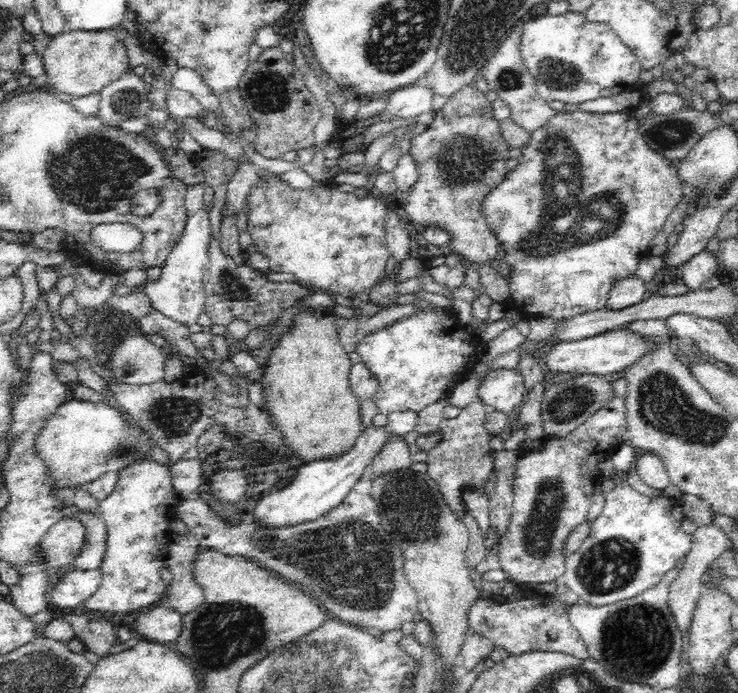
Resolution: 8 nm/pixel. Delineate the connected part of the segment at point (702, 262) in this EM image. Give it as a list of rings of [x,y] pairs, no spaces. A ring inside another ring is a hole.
[[[707,249],[702,250],[696,256],[692,256],[681,269],[680,280],[690,288],[690,291],[701,288],[714,274],[720,274],[716,254]]]

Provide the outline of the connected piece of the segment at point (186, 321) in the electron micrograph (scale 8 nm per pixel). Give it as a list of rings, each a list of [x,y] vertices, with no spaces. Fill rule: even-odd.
[[[203,204],[194,214],[187,218],[186,228],[180,236],[180,242],[168,256],[166,264],[161,268],[161,276],[155,282],[146,280],[141,290],[151,299],[152,307],[162,312],[168,318],[184,325],[196,324],[198,316],[204,312],[204,274],[207,250],[211,240],[210,211],[212,206]]]

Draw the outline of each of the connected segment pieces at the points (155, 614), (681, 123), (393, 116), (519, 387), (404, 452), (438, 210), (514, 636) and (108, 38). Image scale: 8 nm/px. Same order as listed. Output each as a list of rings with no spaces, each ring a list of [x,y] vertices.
[[[154,604],[146,612],[140,612],[134,620],[136,632],[142,638],[160,644],[174,642],[179,637],[182,623],[182,615],[164,604]]]
[[[680,110],[670,116],[649,113],[639,119],[639,132],[652,149],[672,160],[684,158],[711,128],[720,122],[708,110]]]
[[[412,85],[387,95],[388,104],[374,118],[376,122],[390,122],[399,118],[416,118],[432,109],[434,96],[427,87]]]
[[[508,368],[492,372],[477,388],[477,397],[488,412],[506,415],[523,403],[525,394],[524,377]]]
[[[392,434],[392,436],[386,438],[386,442],[384,442],[384,446],[382,446],[380,452],[373,456],[372,463],[369,467],[369,471],[372,474],[389,473],[396,469],[410,467],[413,463],[412,452],[410,452],[410,444],[404,440],[404,437],[398,434]]]
[[[474,84],[462,87],[457,90],[440,110],[436,111],[434,118],[432,118],[432,123],[429,124],[421,134],[414,134],[410,142],[410,148],[405,151],[409,154],[413,161],[418,165],[419,178],[416,184],[410,188],[408,194],[406,194],[404,199],[404,210],[408,212],[405,218],[413,224],[422,224],[422,226],[428,226],[428,228],[443,228],[450,235],[450,242],[448,244],[447,252],[458,254],[463,260],[470,261],[471,263],[480,265],[487,265],[490,260],[494,260],[498,252],[498,237],[496,237],[496,231],[492,229],[490,223],[488,223],[487,218],[483,215],[484,202],[487,201],[487,196],[494,190],[500,182],[504,182],[504,178],[508,176],[508,173],[512,170],[508,167],[508,162],[510,162],[510,145],[504,139],[502,125],[500,121],[494,116],[492,102],[488,102],[486,99],[486,93],[480,92],[474,87]]]
[[[514,592],[509,597],[480,596],[470,605],[467,622],[471,632],[488,637],[510,656],[522,656],[528,652],[560,652],[581,659],[591,657],[580,633],[572,626],[569,607],[558,602],[552,594],[538,596]]]
[[[120,25],[103,31],[70,31],[50,37],[46,48],[39,54],[48,83],[53,91],[70,94],[74,98],[83,98],[101,90],[116,80],[127,67],[127,52],[121,38],[127,32]]]

